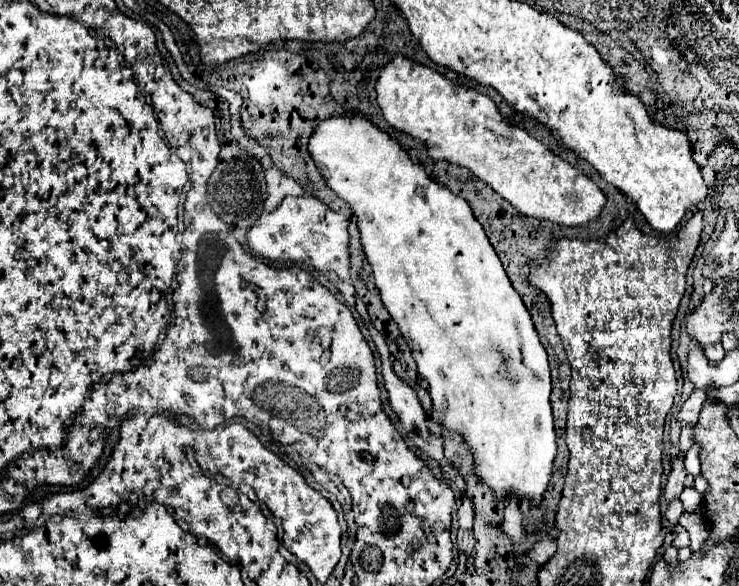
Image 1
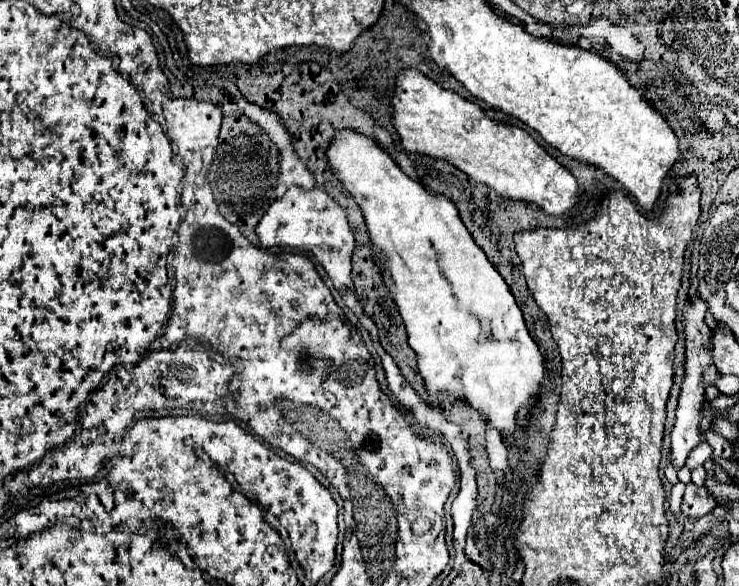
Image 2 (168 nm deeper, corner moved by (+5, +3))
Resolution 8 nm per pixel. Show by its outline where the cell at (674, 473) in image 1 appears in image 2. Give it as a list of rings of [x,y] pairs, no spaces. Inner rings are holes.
[[[695,299],[695,303],[687,303],[683,309],[683,329],[687,335],[687,363],[685,363],[685,379],[681,385],[679,395],[679,407],[677,407],[677,419],[671,431],[671,463],[675,469],[681,469],[685,465],[685,459],[689,451],[699,443],[699,421],[703,417],[701,413],[701,401],[705,399],[705,385],[713,385],[719,377],[715,363],[713,363],[713,331],[703,323],[707,313],[707,305],[701,299]]]

